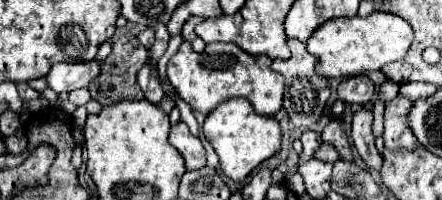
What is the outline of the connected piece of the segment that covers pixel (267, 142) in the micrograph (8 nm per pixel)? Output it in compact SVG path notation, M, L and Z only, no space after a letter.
M232 99L224 105L218 105L204 121L204 137L214 147L216 155L220 157L220 169L232 181L244 181L262 161L274 157L282 145L280 125L274 117L260 117L248 99Z

